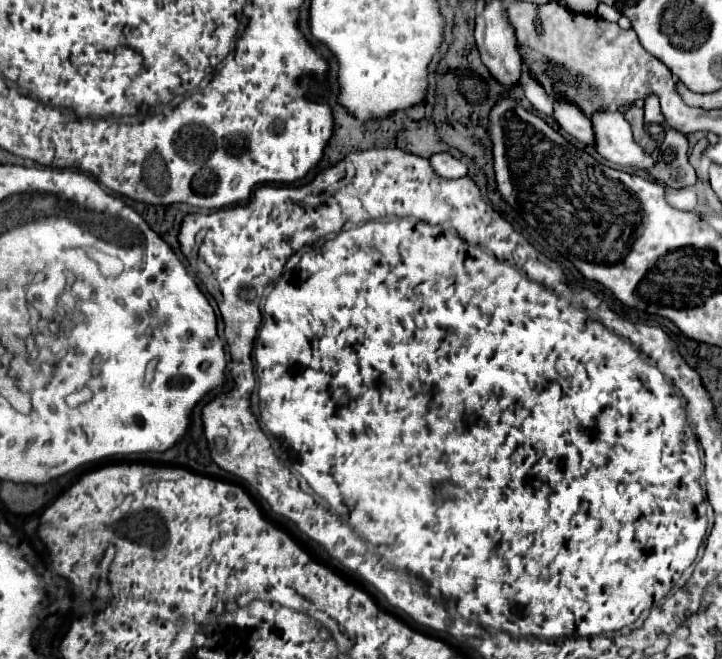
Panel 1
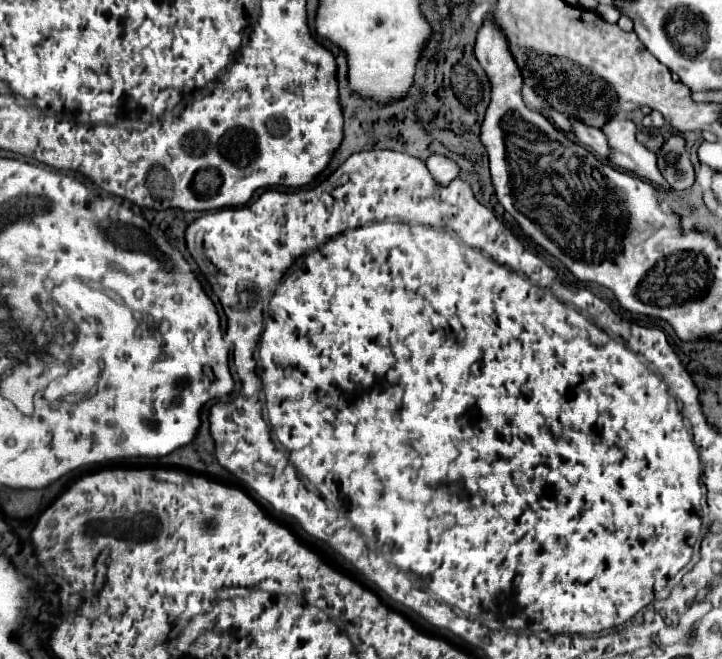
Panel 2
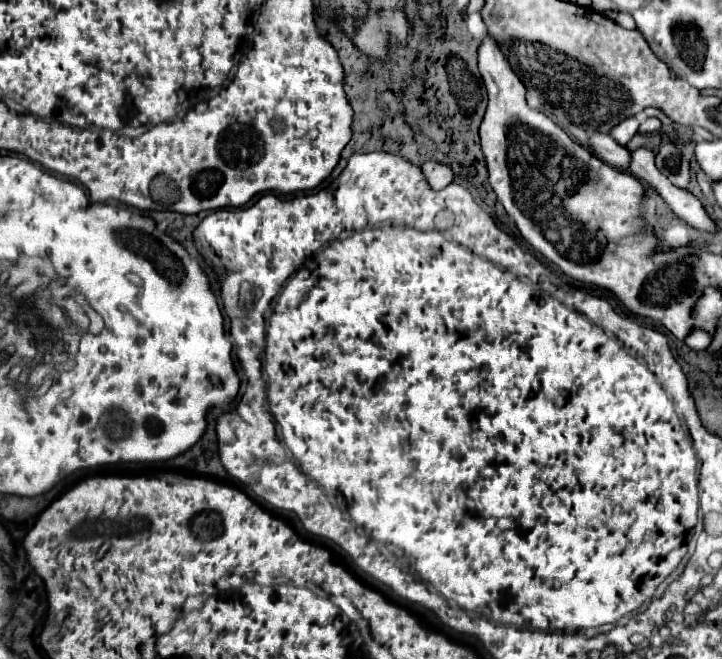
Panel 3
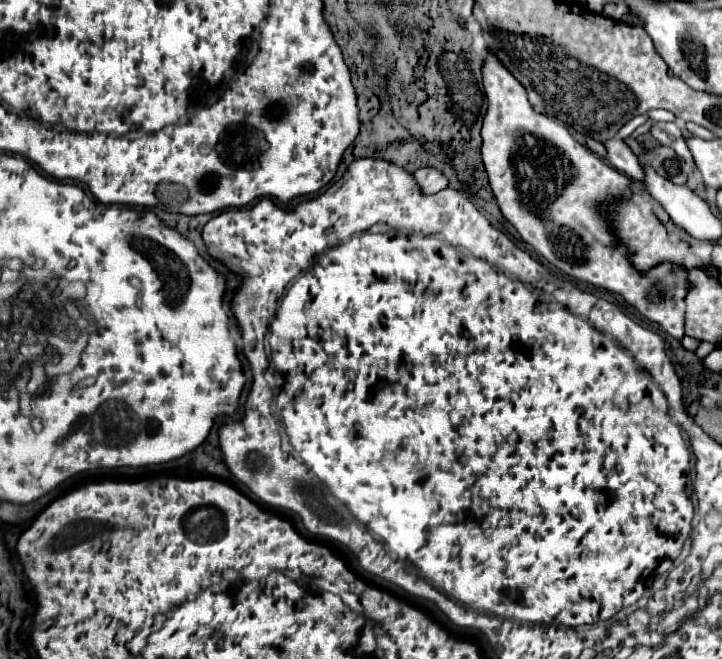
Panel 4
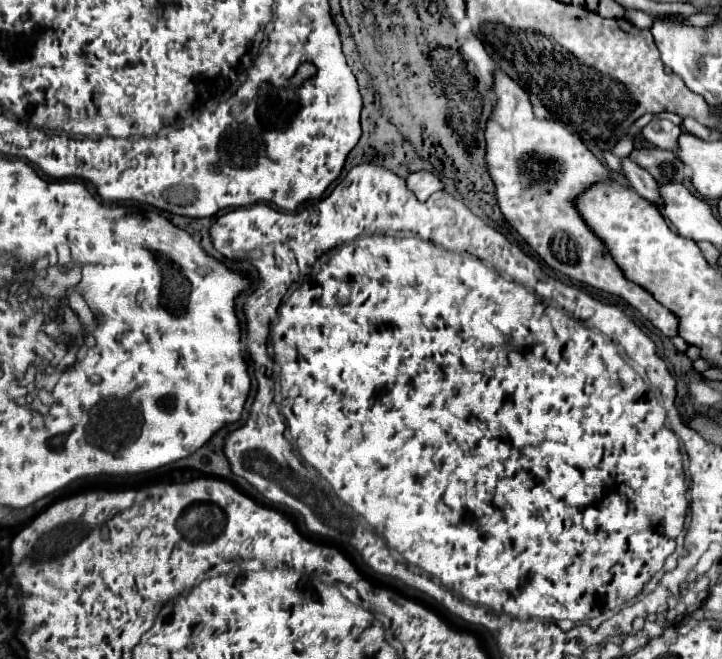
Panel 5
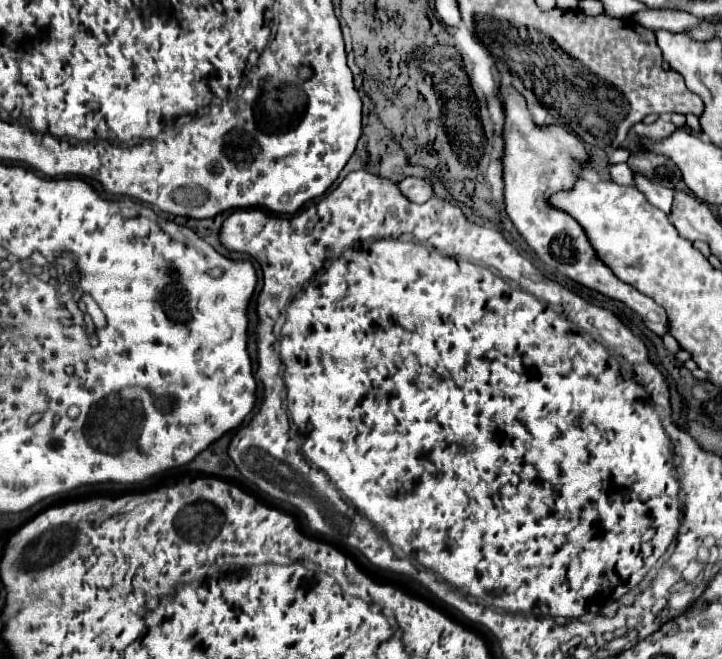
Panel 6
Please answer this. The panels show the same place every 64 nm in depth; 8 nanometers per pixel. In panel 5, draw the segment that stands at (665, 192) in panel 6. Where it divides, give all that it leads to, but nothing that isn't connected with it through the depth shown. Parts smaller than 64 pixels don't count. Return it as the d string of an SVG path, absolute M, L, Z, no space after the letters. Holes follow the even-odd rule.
M624 158L622 166L624 166L626 178L632 184L632 188L636 188L636 192L644 200L648 200L650 204L654 204L656 208L664 208L664 200L660 196L660 186L656 186L656 180L652 180L652 176L646 170L642 170L634 162L630 162L630 158Z

